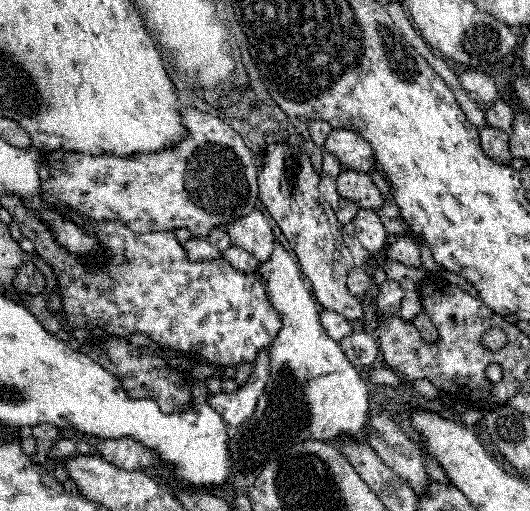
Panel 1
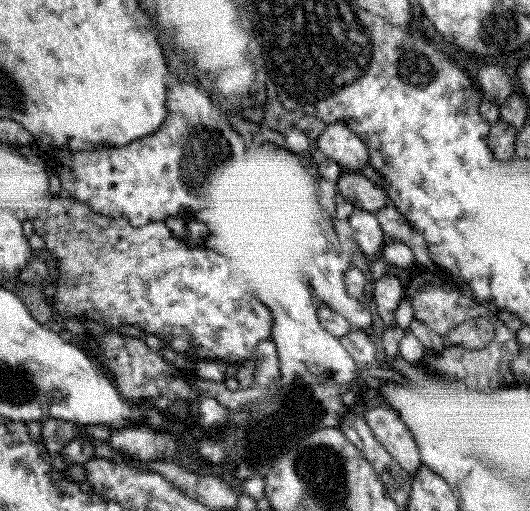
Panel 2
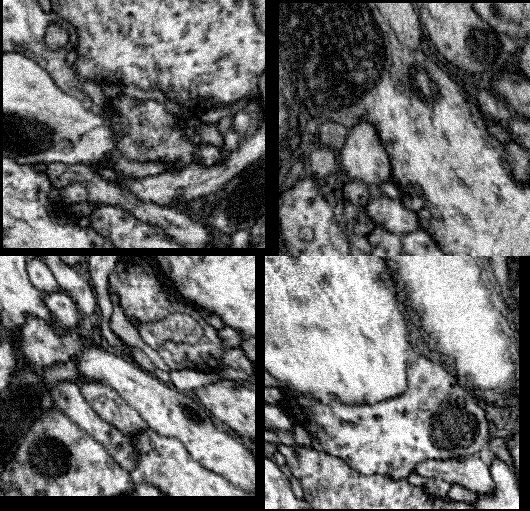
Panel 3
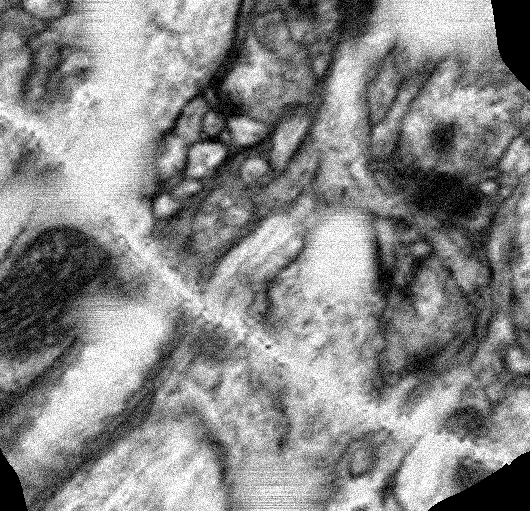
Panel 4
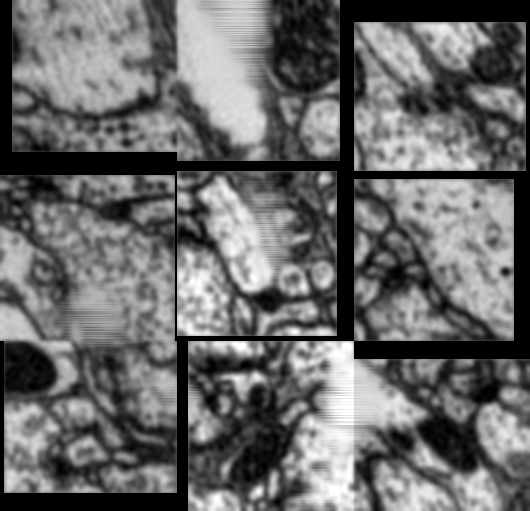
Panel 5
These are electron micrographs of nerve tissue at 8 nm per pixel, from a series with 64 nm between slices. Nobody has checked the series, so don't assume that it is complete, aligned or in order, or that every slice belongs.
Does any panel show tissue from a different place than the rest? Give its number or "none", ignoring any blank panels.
none

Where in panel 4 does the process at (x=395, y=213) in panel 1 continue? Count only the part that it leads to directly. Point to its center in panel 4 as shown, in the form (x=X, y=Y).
(x=188, y=125)

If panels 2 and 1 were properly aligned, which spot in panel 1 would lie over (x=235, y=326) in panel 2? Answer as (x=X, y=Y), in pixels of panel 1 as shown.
(x=236, y=330)

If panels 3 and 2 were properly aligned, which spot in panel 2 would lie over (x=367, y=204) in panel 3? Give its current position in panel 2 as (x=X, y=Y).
(x=342, y=184)

